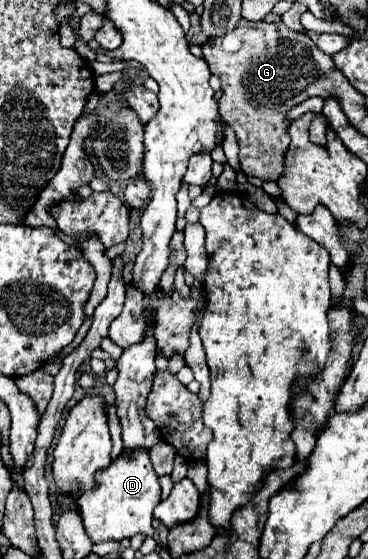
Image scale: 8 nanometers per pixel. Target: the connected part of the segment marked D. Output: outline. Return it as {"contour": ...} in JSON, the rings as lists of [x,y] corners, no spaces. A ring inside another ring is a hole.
{"contour":[[[137,452],[127,460],[127,456],[119,456],[109,468],[99,472],[99,488],[95,492],[85,492],[79,496],[77,506],[83,518],[87,536],[99,542],[121,542],[125,538],[133,538],[135,534],[153,536],[153,508],[161,500],[161,486],[159,476],[155,474],[149,454]]]}

